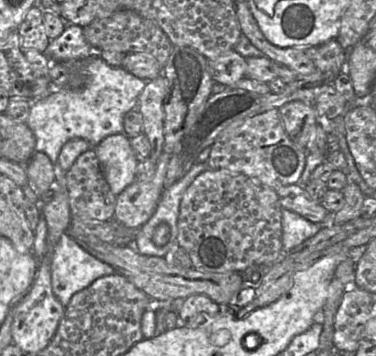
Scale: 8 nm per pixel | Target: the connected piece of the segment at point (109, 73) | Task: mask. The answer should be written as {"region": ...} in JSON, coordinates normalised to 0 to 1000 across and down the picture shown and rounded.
{"region":[[[178,67],[170,90],[133,112],[117,149],[138,174],[234,166],[237,230],[213,250],[138,247],[120,275],[88,284],[72,337],[96,388],[93,427],[120,430],[141,458],[178,480],[205,441],[255,413],[279,385],[330,374],[332,320],[362,306],[370,270],[394,225],[372,222],[335,194],[279,174],[229,115],[221,76]]]}

